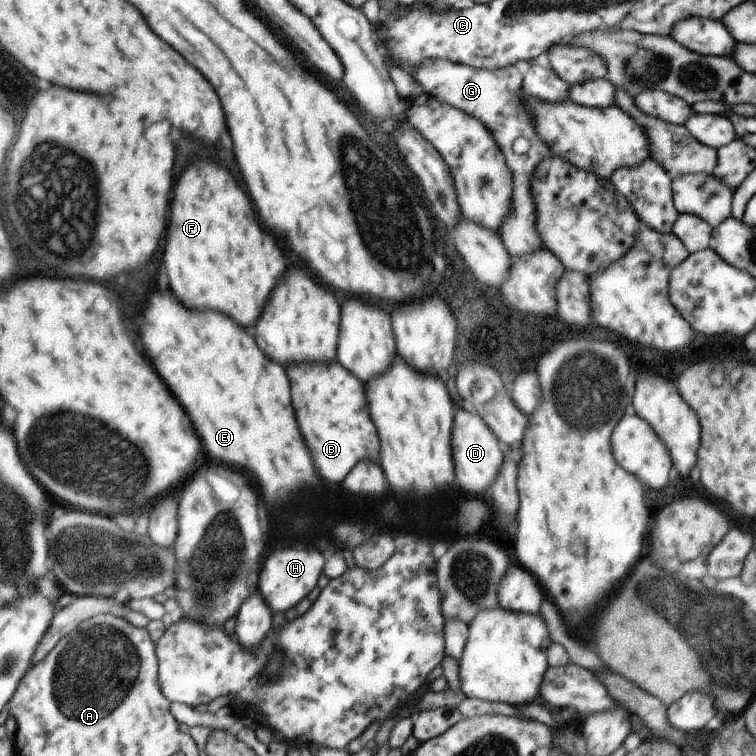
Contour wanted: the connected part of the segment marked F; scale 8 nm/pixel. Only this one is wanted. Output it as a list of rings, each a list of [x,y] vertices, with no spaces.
[[[197,160],[189,164],[175,182],[161,260],[165,264],[169,290],[175,292],[187,308],[217,308],[227,312],[233,320],[239,320],[243,326],[257,318],[269,290],[285,270],[281,252],[275,246],[273,236],[259,226],[247,194],[241,192],[235,178],[213,160]]]

